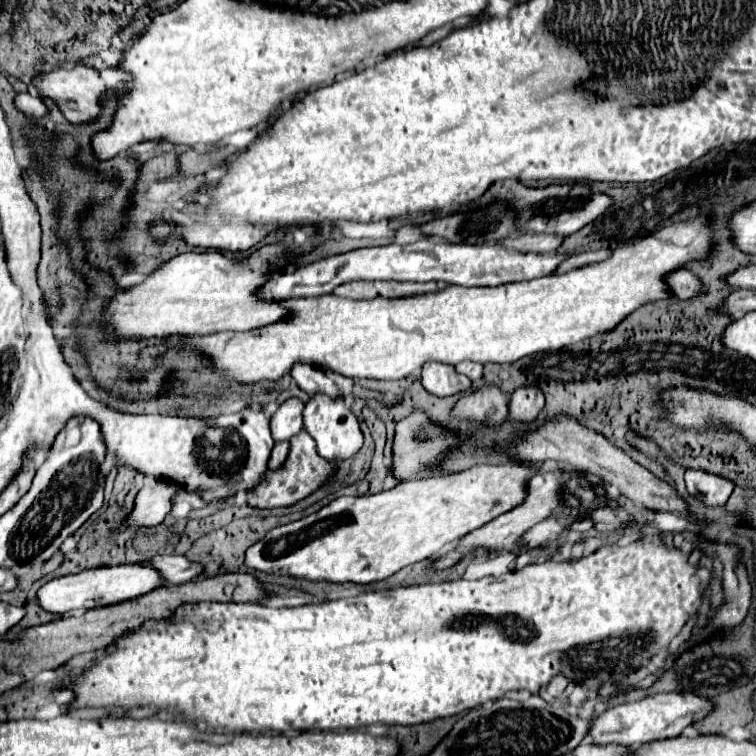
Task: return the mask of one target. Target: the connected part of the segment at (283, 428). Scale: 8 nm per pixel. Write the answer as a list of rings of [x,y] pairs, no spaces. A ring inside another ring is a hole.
[[[290,397],[278,407],[270,423],[274,441],[288,441],[296,431],[302,431],[302,409],[304,403],[298,397]]]

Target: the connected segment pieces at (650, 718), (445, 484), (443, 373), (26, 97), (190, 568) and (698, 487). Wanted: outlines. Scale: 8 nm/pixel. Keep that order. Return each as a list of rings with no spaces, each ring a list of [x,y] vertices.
[[[656,693],[640,701],[620,703],[616,707],[606,709],[602,715],[598,715],[592,721],[590,737],[594,743],[600,743],[600,745],[618,743],[618,745],[636,747],[650,741],[678,737],[688,725],[704,719],[712,709],[714,709],[714,703],[708,697],[700,697],[694,693]]]
[[[504,463],[504,465],[474,465],[460,473],[436,475],[426,479],[402,481],[396,487],[378,495],[366,497],[338,497],[320,511],[272,529],[262,541],[246,551],[246,565],[254,571],[270,571],[278,575],[294,575],[310,581],[334,581],[334,583],[374,583],[382,581],[402,567],[424,561],[436,555],[450,541],[468,535],[494,517],[514,509],[526,497],[528,481],[538,473],[536,465]]]
[[[430,361],[430,363],[424,363],[424,367],[422,367],[422,385],[432,395],[448,397],[448,395],[468,391],[472,383],[468,377],[456,373],[456,369],[452,365]]]
[[[20,93],[16,97],[16,107],[26,115],[26,117],[44,117],[48,113],[48,107],[42,97],[34,93]]]
[[[162,555],[150,561],[142,561],[142,563],[152,563],[152,567],[160,567],[160,571],[164,571],[168,579],[172,579],[172,585],[182,585],[188,581],[206,577],[204,565],[188,561],[186,557],[180,557],[180,555]]]
[[[690,469],[686,471],[686,487],[690,495],[700,493],[706,505],[714,507],[714,505],[726,505],[734,489],[734,483],[726,477],[720,477],[702,469]]]

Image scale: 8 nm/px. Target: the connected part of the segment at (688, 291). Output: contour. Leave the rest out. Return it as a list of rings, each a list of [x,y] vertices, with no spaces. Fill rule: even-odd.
[[[678,269],[672,275],[668,275],[668,285],[678,299],[692,299],[704,291],[702,281],[688,269]]]

